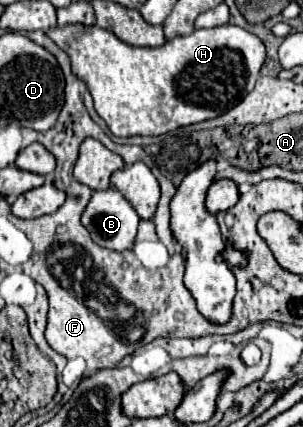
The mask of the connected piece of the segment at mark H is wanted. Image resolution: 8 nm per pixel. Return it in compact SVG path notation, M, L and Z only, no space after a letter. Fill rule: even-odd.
M80 23L48 29L46 35L68 53L74 75L86 83L94 97L96 113L106 121L116 137L162 135L184 125L224 115L254 89L266 61L266 47L260 37L230 23L212 29L196 29L186 37L166 41L162 47L132 47L98 25L86 27Z

